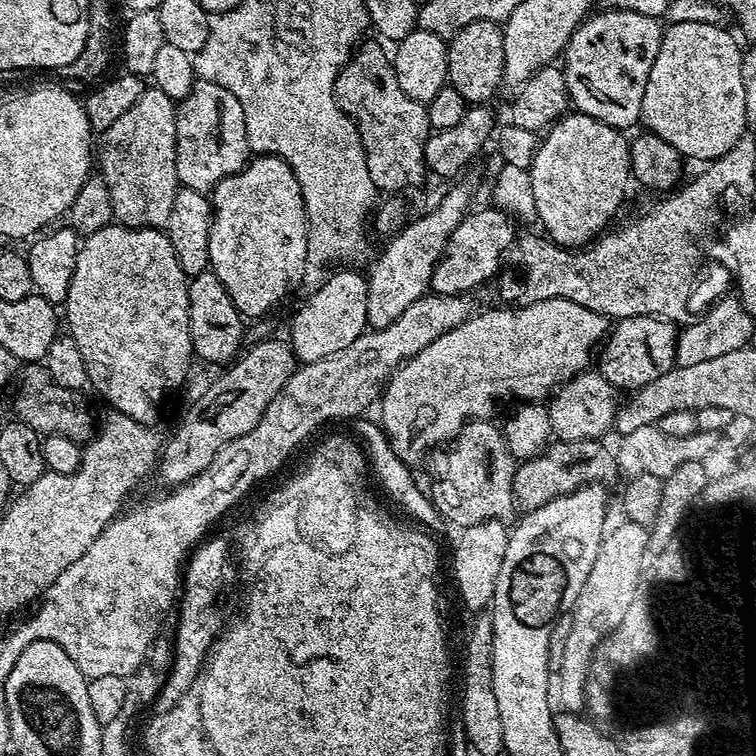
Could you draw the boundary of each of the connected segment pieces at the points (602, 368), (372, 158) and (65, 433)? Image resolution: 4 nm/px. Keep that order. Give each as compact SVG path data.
M635 316L611 325L598 352L598 371L617 390L637 390L666 374L677 363L678 328L673 321L659 316Z
M364 42L355 49L337 75L334 94L338 106L356 122L370 182L374 182L377 190L412 188L426 177L424 151L430 135L428 110L402 94L389 53L384 53L385 45L380 44Z
M25 363L18 373L15 388L16 397L12 400L12 408L16 411L13 412L15 419L26 422L26 426L39 432L41 437L61 436L77 442L93 439L98 428L98 420L97 417L92 417L92 408L84 401L85 393L66 390L66 386L58 386L58 382L48 377L48 369L43 363Z

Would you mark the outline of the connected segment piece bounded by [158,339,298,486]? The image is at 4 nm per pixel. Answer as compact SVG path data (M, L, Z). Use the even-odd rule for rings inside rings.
M287 339L260 340L250 348L235 363L221 371L225 372L193 402L192 409L185 414L184 421L176 428L176 433L169 440L167 437L158 468L161 478L168 486L193 480L198 474L202 474L202 470L206 470L206 466L210 466L210 462L214 462L214 454L218 454L222 446L254 430L266 406L274 402L282 386L286 386L286 382L296 373L296 353Z

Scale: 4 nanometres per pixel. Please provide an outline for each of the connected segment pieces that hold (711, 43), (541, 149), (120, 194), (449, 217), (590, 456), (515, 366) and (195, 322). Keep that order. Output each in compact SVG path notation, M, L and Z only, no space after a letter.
M678 22L668 24L660 37L658 58L650 66L650 78L646 78L646 94L642 94L642 110L639 123L658 134L664 142L678 150L685 159L711 162L725 156L736 143L745 139L744 128L749 127L746 118L746 86L742 86L742 48L719 24L706 22Z
M575 110L563 115L543 133L536 146L532 166L527 171L530 185L533 186L535 219L545 228L543 231L553 244L569 250L580 250L591 245L609 227L607 224L619 210L620 203L624 200L624 191L630 185L632 167L628 153L629 143L629 137L621 129L606 126Z
M145 87L138 102L99 137L98 172L110 190L115 223L167 229L176 192L182 186L176 169L176 105L162 90Z
M456 184L441 198L440 205L433 212L428 212L417 220L409 219L404 227L389 239L392 241L377 258L372 273L369 271L366 276L366 318L369 329L390 326L390 322L402 318L409 306L414 306L418 298L426 295L432 287L434 266L444 255L444 247L450 234L469 211L468 188L464 184Z
M556 440L549 443L544 451L517 467L512 483L512 493L516 495L516 503L525 513L546 506L559 496L570 494L586 484L604 484L618 476L616 458L611 447L595 440Z
M554 298L523 306L499 307L477 316L476 313L469 315L454 330L434 338L426 350L405 360L388 381L378 401L378 423L394 454L398 454L405 464L416 466L427 448L444 446L455 440L468 421L495 417L496 404L503 400L543 401L571 376L585 371L591 360L593 363L594 353L610 328L605 317L594 314L594 310L586 310L586 306L578 306L573 300Z
M209 270L191 277L188 281L188 297L190 298L190 338L193 353L199 359L201 356L208 364L224 366L235 361L245 347L246 320L240 315L238 306L234 306L230 294L226 294L226 286L218 282L218 274Z

